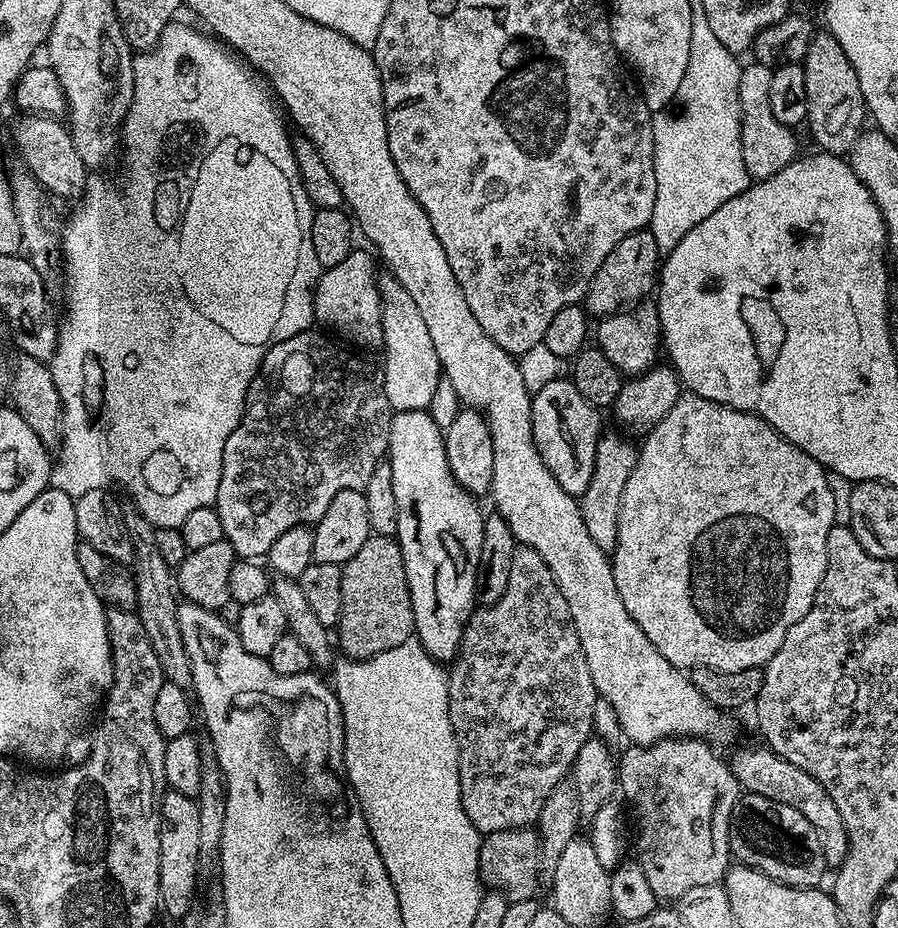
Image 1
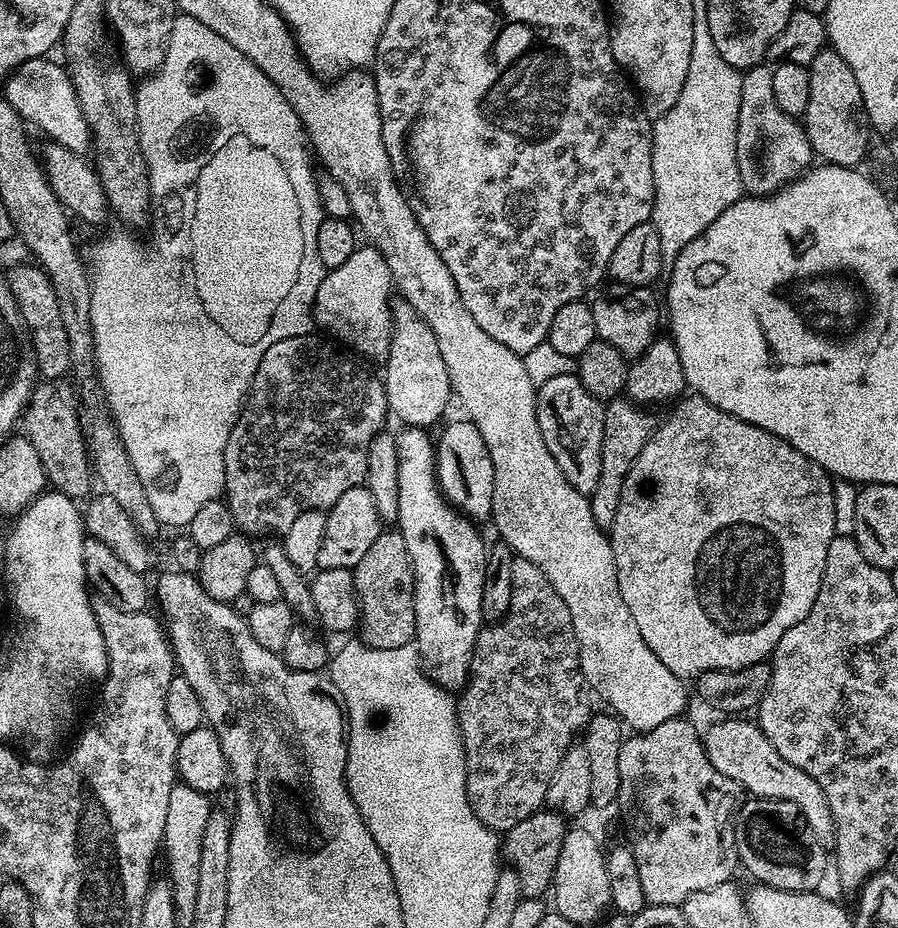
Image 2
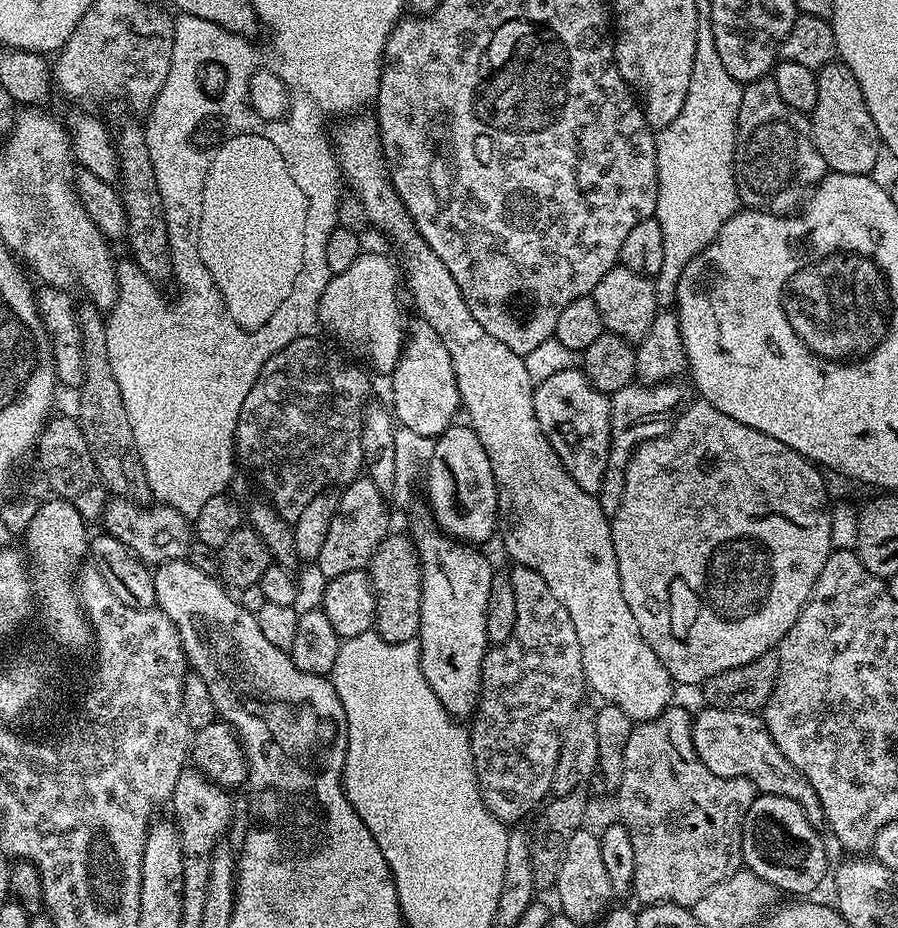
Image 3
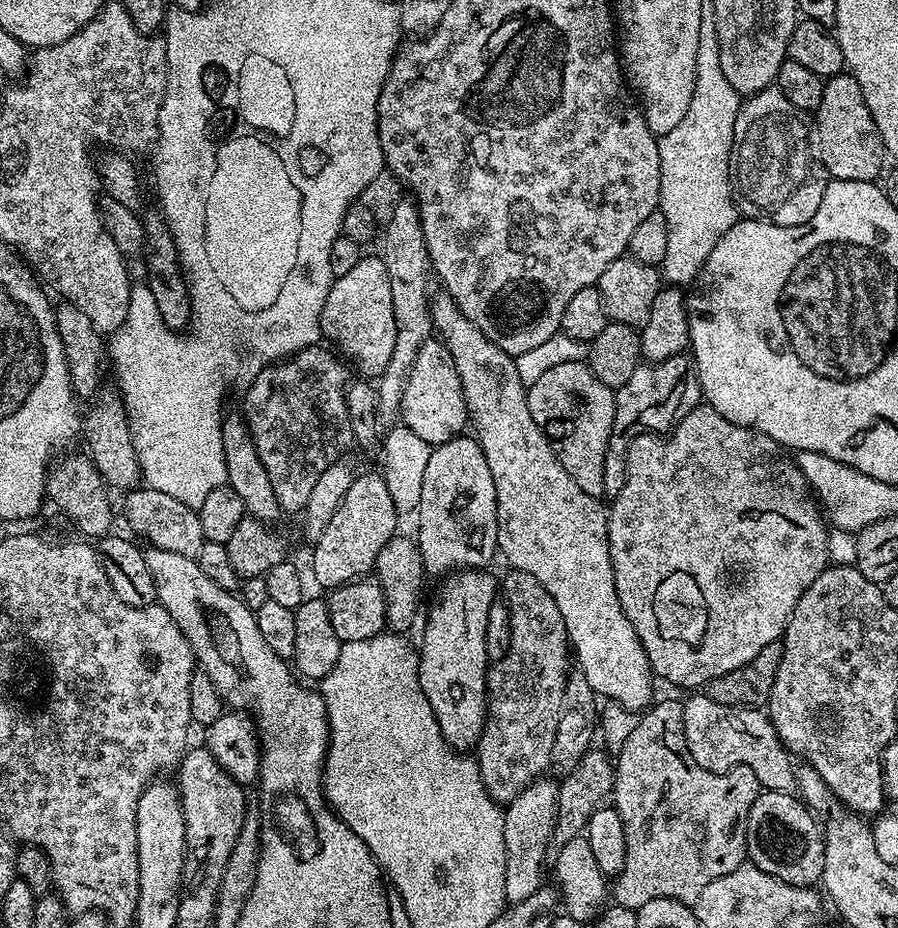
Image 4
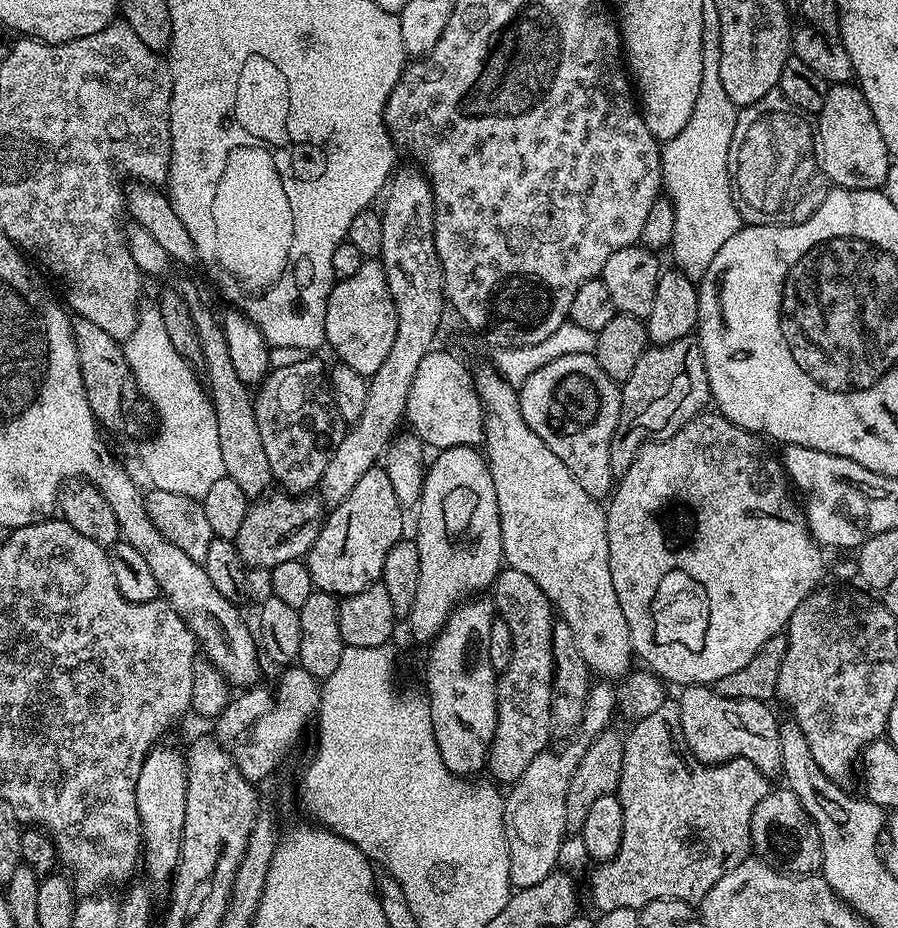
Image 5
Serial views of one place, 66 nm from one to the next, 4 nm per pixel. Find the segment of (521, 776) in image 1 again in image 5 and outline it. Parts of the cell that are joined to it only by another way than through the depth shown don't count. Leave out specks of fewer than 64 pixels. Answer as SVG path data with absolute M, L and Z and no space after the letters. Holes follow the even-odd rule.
M505 567L496 576L496 582L490 589L490 599L496 605L497 613L510 626L514 642L514 654L510 657L510 666L499 673L496 682L496 733L488 751L487 771L492 771L491 779L504 786L516 783L517 778L538 758L538 754L549 747L548 739L552 736L552 625L554 609L551 600L527 574L522 570Z

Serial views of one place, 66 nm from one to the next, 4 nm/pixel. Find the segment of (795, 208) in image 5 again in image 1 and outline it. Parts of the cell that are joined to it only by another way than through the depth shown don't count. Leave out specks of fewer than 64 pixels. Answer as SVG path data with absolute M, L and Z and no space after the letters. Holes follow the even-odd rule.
M755 62L745 63L740 70L738 78L738 102L740 103L740 137L742 138L742 158L746 162L746 170L753 181L768 180L778 170L782 170L788 163L797 159L796 152L796 132L787 128L778 118L774 118L774 113L770 110L770 78L772 69L764 64Z

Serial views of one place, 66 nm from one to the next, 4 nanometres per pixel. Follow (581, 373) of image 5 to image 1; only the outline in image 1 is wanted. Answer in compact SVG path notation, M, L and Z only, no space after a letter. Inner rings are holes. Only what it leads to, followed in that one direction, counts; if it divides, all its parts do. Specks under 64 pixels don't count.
M568 378L542 386L542 390L535 392L532 397L532 437L538 454L542 454L542 460L546 462L550 474L558 478L558 486L562 486L566 494L577 498L586 494L586 486L590 486L590 476L594 474L594 458L602 431L600 416L598 409L590 402L586 402L582 394L578 394L578 386L574 386Z

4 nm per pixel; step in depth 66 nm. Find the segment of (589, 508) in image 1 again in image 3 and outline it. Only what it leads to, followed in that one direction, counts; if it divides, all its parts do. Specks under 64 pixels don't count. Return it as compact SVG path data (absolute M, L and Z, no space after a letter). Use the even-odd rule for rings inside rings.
M633 382L622 390L611 393L610 406L610 442L608 443L608 461L606 474L598 499L605 516L615 516L624 493L624 472L628 469L628 459L640 445L656 436L663 436L672 427L678 413L685 407L684 388L680 382L667 384L642 384Z

